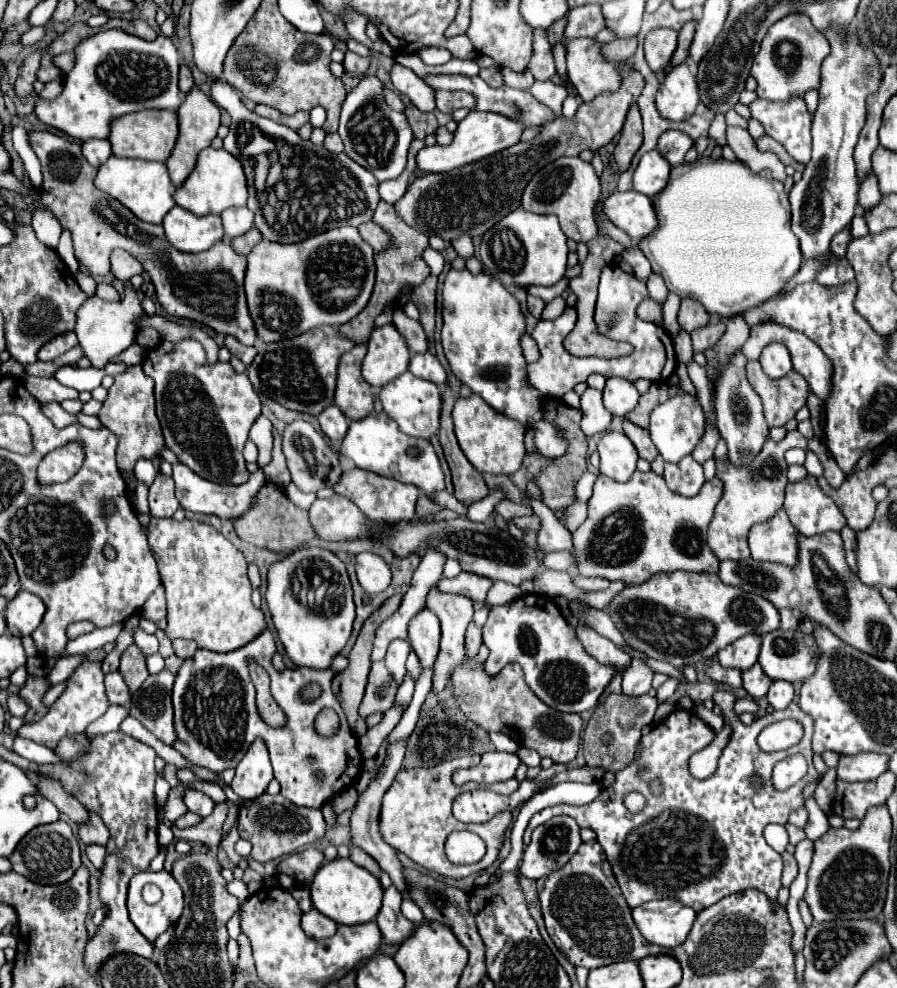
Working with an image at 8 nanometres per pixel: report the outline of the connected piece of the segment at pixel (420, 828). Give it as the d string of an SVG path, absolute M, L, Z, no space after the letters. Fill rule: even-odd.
M471 756L441 762L433 768L401 768L395 782L383 796L381 814L379 814L379 832L389 846L393 846L397 852L403 852L425 870L437 872L449 878L465 878L465 876L488 869L497 860L503 832L511 826L509 812L501 812L483 824L463 824L453 818L451 802L457 792L455 792L455 784L451 782L451 774L455 772L455 768L469 768L469 766L471 766ZM455 830L477 832L483 838L487 852L482 860L469 866L459 866L459 864L449 862L443 846L445 846L447 836Z

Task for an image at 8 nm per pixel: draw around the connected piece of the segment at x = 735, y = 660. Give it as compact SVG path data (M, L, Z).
M741 636L741 640L735 640L729 644L729 648L723 648L717 654L717 662L723 668L737 668L747 670L757 662L761 648L761 636Z

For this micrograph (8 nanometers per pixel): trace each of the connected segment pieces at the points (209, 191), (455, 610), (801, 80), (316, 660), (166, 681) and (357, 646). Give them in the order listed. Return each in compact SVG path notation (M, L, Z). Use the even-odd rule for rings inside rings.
M205 148L197 156L197 164L193 172L189 174L189 180L181 184L181 188L175 190L173 200L193 212L193 214L221 214L225 208L231 206L245 206L247 202L247 184L245 184L245 174L235 156L231 156L225 150L213 150Z
M433 586L427 596L427 608L441 622L441 652L433 666L435 690L443 690L453 668L463 660L463 638L473 618L473 600L461 594L443 594Z
M789 14L773 24L761 42L759 54L753 58L751 76L757 80L757 96L765 100L787 100L791 92L805 94L811 88L819 88L821 62L829 54L827 38L813 28L809 16Z
M317 546L299 548L269 568L265 600L291 662L317 670L329 668L331 660L347 644L355 620L353 590L345 564L329 550Z
M163 670L155 676L149 676L143 686L133 694L129 714L137 718L155 738L173 746L177 740L173 724L173 690L175 676L169 670Z
M395 594L393 598L389 598L381 608L377 608L377 610L365 620L365 624L363 624L363 628L361 628L361 632L359 632L351 652L349 652L349 666L339 674L339 684L341 684L341 686L339 686L339 702L341 702L343 710L345 710L347 722L349 722L349 726L351 726L351 732L353 732L357 738L363 736L363 734L367 732L365 720L359 718L357 708L359 708L359 704L361 704L361 698L363 698L363 692L365 692L365 684L367 684L367 674L369 674L371 669L370 657L373 648L375 630L377 630L377 626L379 626L383 620L387 620L387 618L399 608L399 604L401 604L401 594Z

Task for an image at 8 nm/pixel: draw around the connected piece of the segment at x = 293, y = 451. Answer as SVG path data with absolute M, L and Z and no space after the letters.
M295 420L283 430L283 454L287 458L287 468L291 472L291 480L303 492L319 492L321 488L333 488L341 478L339 454L331 448L327 436L315 430L305 420Z

